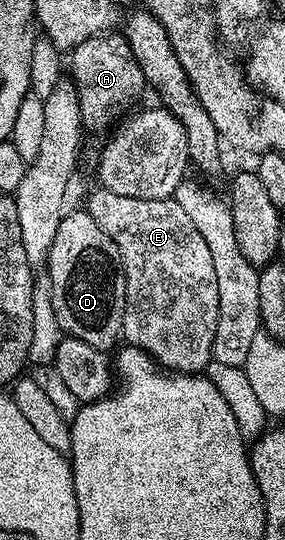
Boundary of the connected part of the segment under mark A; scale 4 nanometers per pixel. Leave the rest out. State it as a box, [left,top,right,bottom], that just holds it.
[70,31,145,130]

